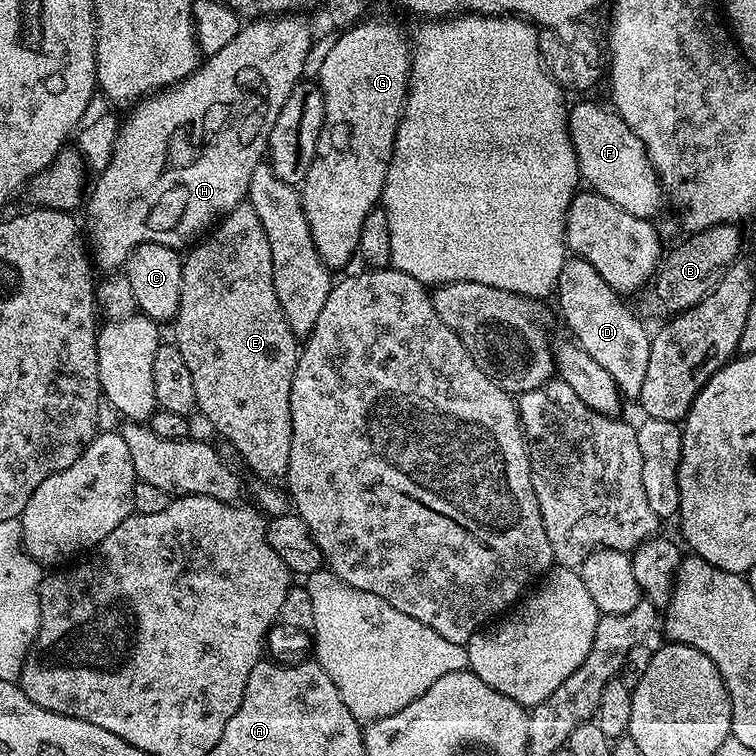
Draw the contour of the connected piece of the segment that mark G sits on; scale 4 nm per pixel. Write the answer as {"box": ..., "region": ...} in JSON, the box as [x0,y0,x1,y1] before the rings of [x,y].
{"box":[299,19,412,269],"region":[[[369,19],[361,22],[347,30],[339,33],[340,37],[328,48],[328,53],[320,60],[320,77],[318,83],[320,93],[324,96],[324,121],[322,130],[318,134],[318,150],[314,162],[310,162],[310,170],[306,174],[303,184],[299,185],[300,201],[306,214],[306,222],[310,226],[310,234],[314,238],[314,246],[322,258],[322,262],[328,265],[329,269],[344,268],[351,262],[352,256],[358,252],[358,234],[362,234],[362,222],[366,222],[366,214],[374,210],[384,195],[384,183],[388,173],[388,163],[394,150],[394,138],[400,125],[400,115],[404,112],[404,99],[408,97],[408,75],[412,69],[412,52],[410,51],[410,40],[404,37],[404,32],[396,24],[379,24],[378,21]]]}

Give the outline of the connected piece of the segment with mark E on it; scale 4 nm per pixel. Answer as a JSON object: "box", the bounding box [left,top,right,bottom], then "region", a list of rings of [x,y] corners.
{"box":[174,202,298,482],"region":[[[245,202],[220,217],[215,227],[192,250],[193,252],[189,256],[185,255],[182,260],[182,294],[180,295],[174,321],[174,327],[176,327],[174,342],[178,346],[178,350],[182,350],[182,358],[190,370],[190,375],[194,382],[194,398],[196,399],[199,415],[204,415],[232,443],[233,450],[240,452],[245,466],[250,468],[254,475],[261,476],[264,479],[261,481],[264,482],[276,482],[279,476],[280,479],[287,477],[288,467],[290,466],[290,438],[292,437],[290,386],[294,382],[294,370],[296,369],[296,358],[298,355],[298,337],[290,330],[290,326],[282,314],[282,306],[278,306],[278,294],[274,294],[272,255],[270,254],[270,242],[266,242],[266,230],[262,230],[262,221],[258,218],[258,213],[255,212],[254,206]]]}

